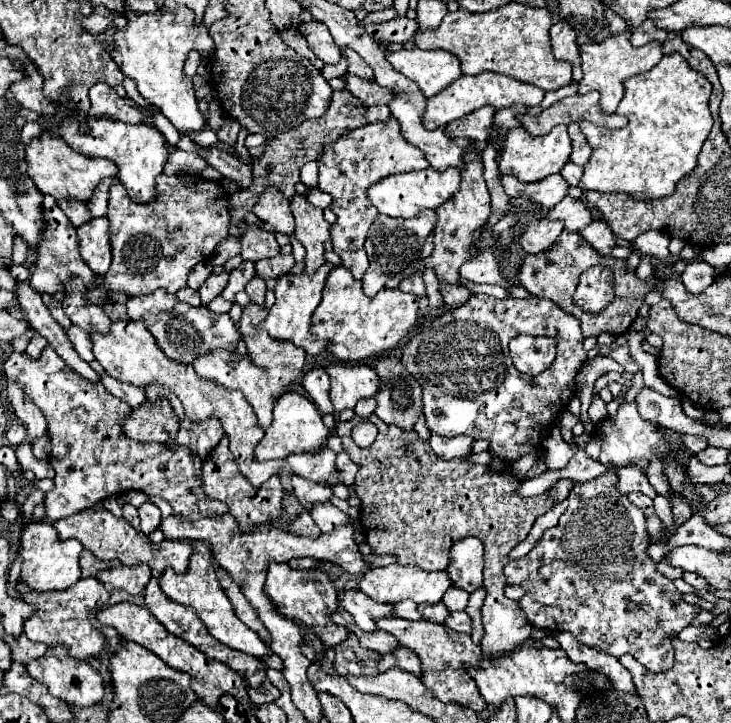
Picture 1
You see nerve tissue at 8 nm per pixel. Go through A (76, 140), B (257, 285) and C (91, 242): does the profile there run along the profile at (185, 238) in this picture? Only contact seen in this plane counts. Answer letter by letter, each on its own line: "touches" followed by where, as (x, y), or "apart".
A: touches (134, 200)
B: apart
C: touches (110, 243)

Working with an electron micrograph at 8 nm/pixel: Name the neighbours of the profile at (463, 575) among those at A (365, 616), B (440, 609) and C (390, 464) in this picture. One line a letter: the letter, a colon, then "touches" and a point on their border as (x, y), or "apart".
A: apart
B: apart
C: touches (484, 554)

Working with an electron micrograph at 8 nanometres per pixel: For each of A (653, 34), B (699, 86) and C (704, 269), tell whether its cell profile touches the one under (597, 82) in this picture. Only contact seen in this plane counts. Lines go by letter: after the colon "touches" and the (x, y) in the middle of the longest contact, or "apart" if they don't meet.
A: touches (644, 44)
B: touches (634, 76)
C: apart

